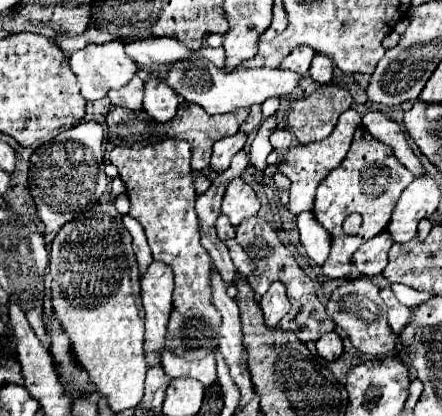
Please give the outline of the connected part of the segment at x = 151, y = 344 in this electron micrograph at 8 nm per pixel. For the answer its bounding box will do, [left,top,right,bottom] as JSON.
[141,262,173,366]

